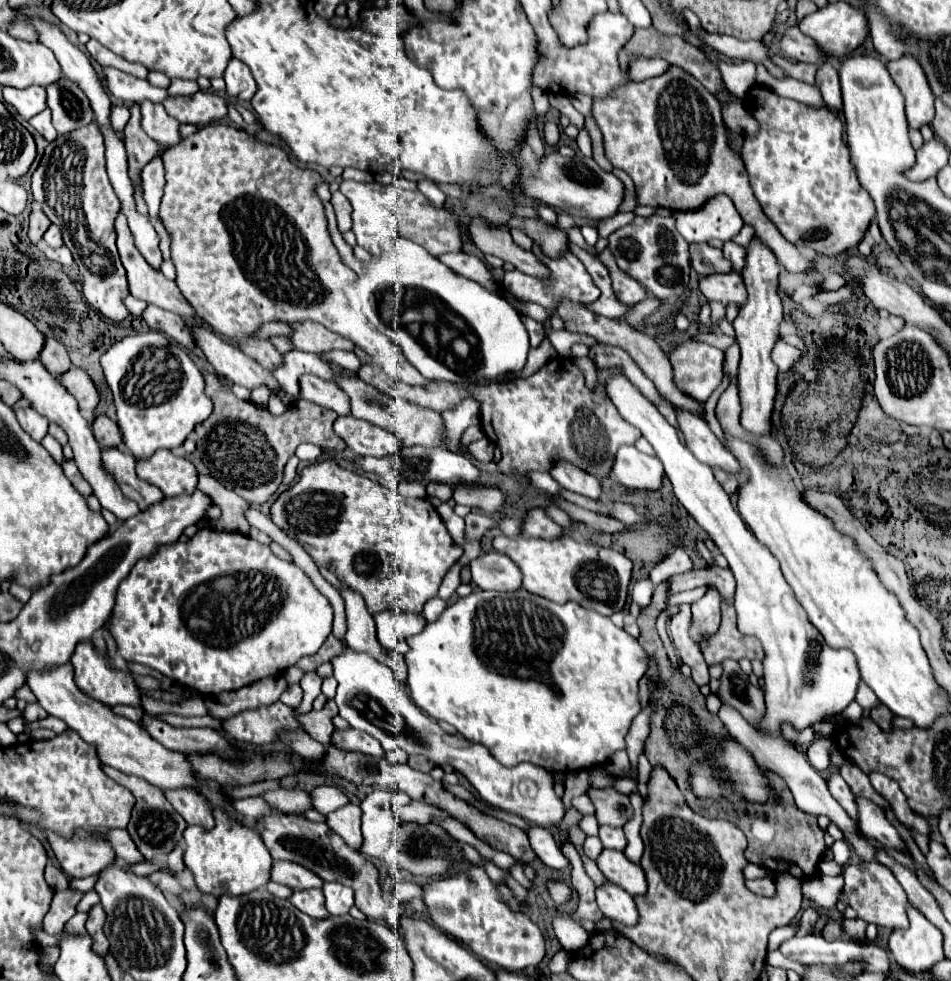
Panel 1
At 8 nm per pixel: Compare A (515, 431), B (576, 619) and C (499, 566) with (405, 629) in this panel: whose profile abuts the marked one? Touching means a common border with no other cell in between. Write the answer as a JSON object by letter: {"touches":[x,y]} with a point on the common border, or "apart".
{"A":"apart","B":{"touches":[412,635]},"C":"apart"}

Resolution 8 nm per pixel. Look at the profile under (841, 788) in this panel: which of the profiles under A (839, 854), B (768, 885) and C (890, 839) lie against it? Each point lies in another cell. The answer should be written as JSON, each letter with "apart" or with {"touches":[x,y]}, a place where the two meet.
{"A":"apart","B":"apart","C":{"touches":[857,807]}}

